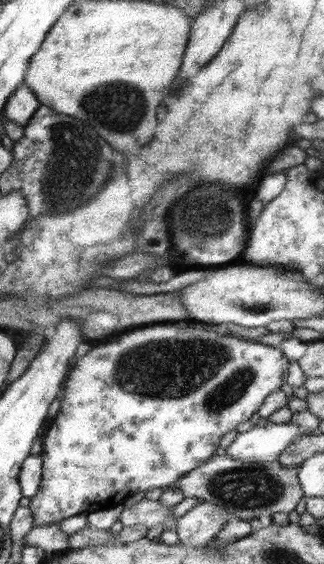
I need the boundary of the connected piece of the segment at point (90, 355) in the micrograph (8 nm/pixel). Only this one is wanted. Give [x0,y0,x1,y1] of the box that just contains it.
[28,323,287,527]

